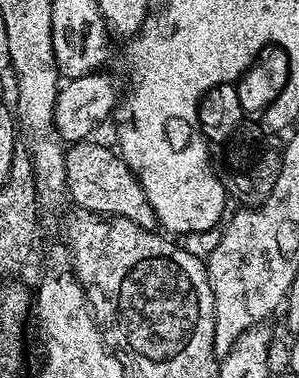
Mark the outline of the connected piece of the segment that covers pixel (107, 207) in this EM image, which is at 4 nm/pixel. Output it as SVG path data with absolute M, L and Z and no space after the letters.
M85 141L83 143L71 144L64 152L64 160L66 161L66 191L73 199L75 206L81 211L93 211L96 215L111 217L117 215L126 221L134 221L134 225L152 229L157 226L156 214L150 205L146 193L142 189L142 185L136 179L133 171L124 164L124 160L120 158L115 150L112 151L108 147L103 147L100 143L92 143L93 141Z

